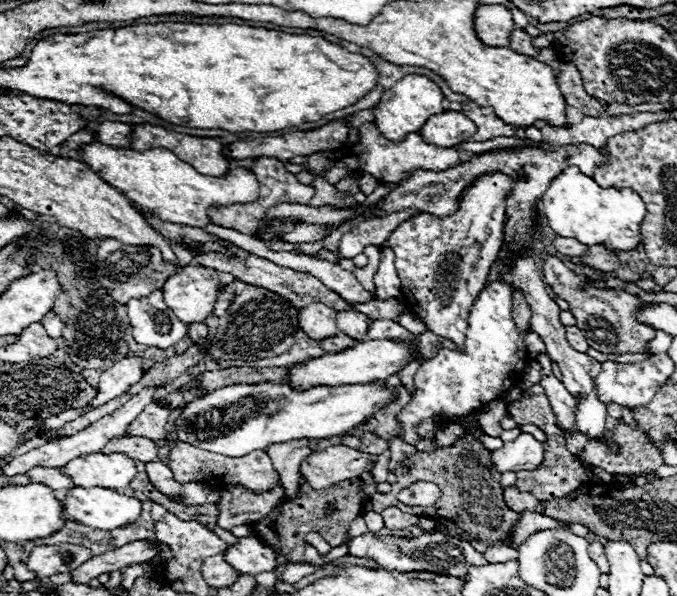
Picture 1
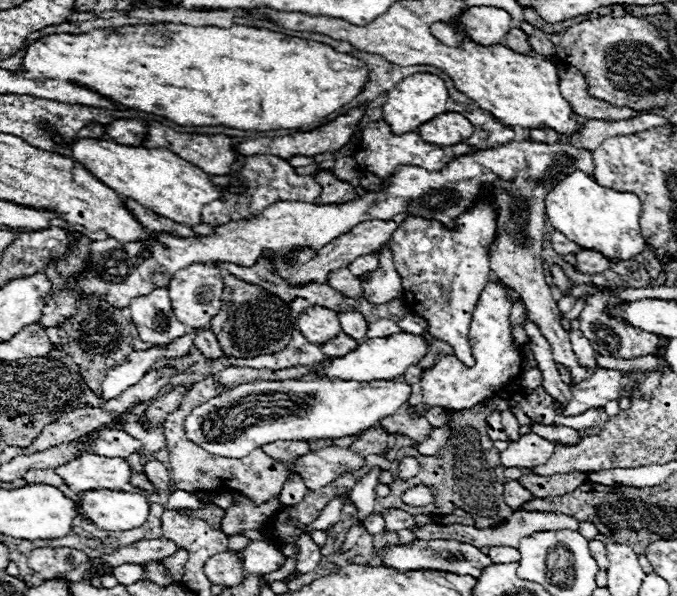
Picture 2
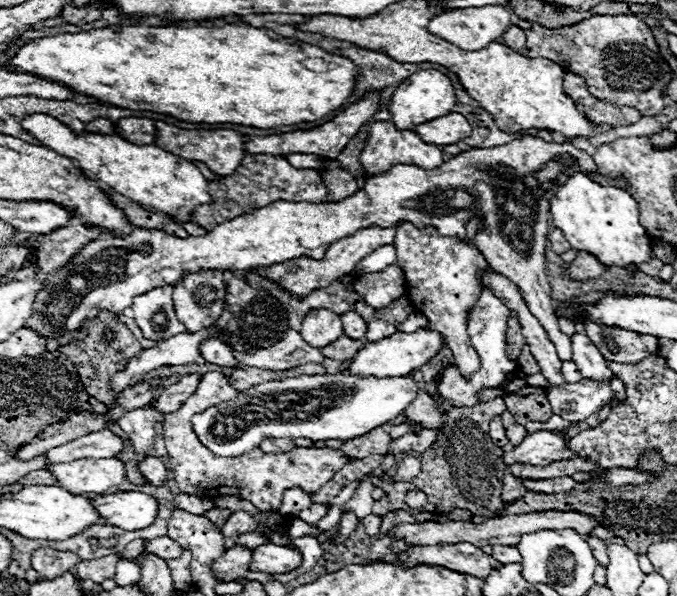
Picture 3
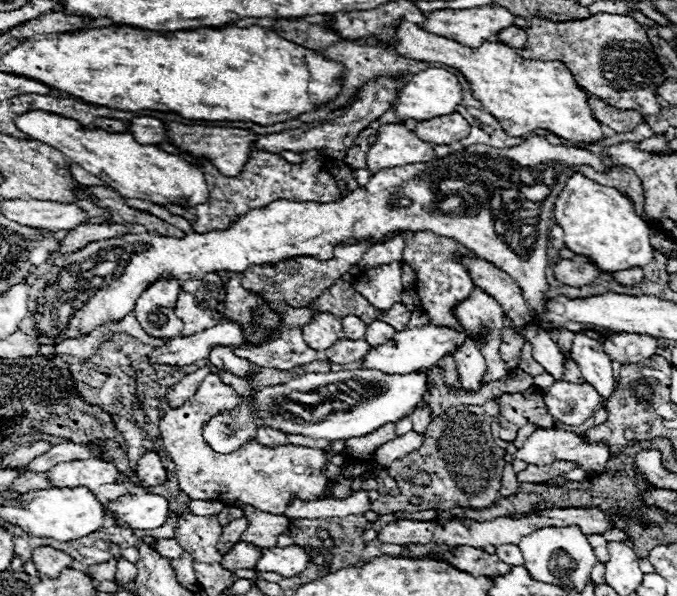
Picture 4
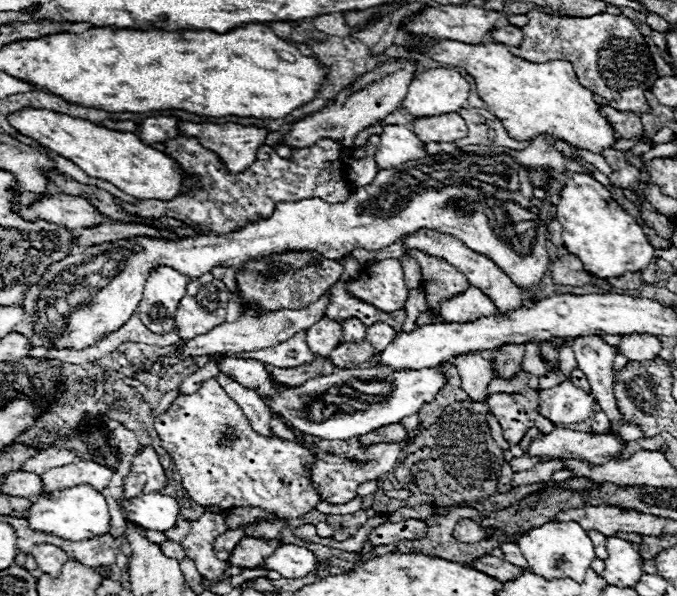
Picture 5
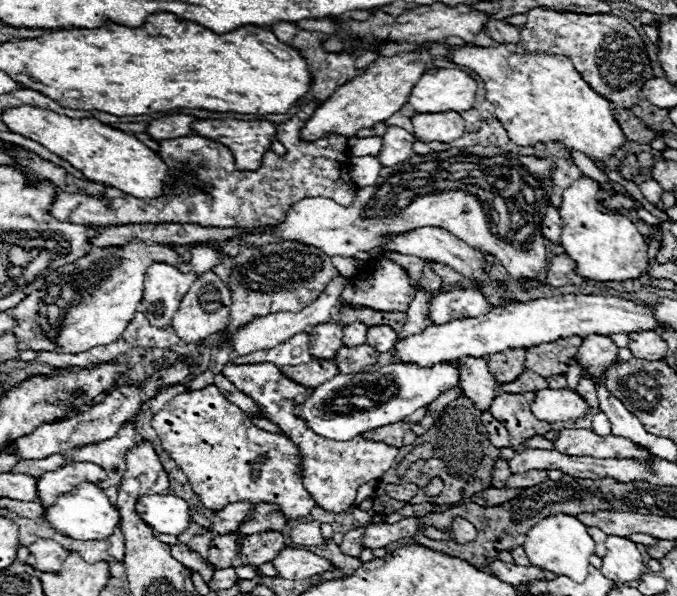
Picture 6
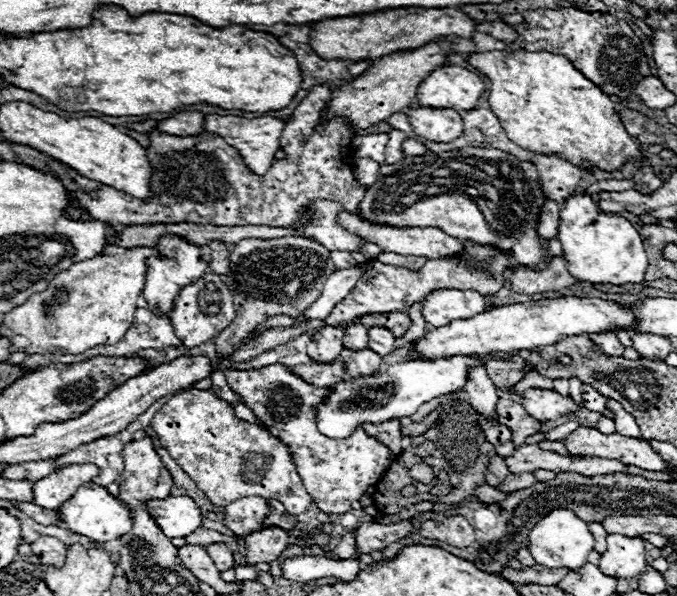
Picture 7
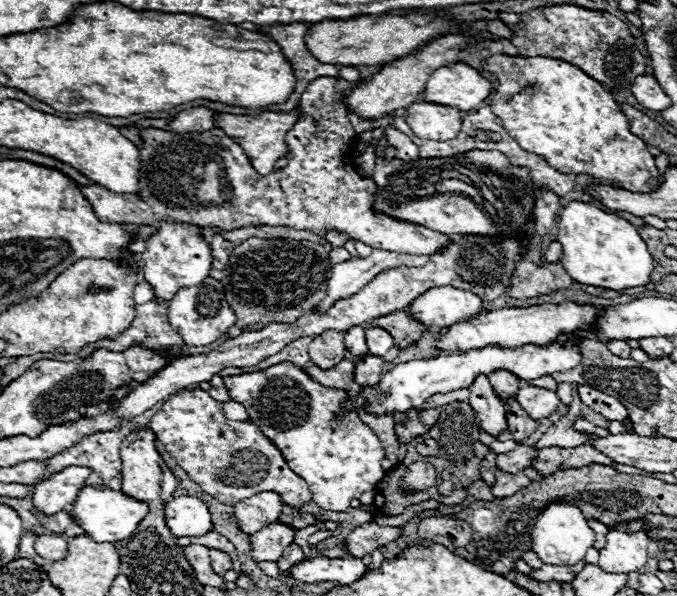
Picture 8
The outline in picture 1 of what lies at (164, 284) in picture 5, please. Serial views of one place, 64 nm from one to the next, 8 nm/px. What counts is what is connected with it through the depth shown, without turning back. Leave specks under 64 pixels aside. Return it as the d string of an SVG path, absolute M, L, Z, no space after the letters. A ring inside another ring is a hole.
M154 290L146 298L132 298L126 304L126 312L132 326L132 336L138 344L150 348L170 348L178 344L188 328L166 306L162 290Z

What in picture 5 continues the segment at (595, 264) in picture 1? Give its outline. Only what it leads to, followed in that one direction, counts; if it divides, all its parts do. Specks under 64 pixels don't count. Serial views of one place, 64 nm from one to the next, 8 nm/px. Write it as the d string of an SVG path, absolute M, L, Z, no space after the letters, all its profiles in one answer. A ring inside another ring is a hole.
M572 254L560 256L554 264L550 264L550 274L556 284L564 284L564 286L586 286L594 280L594 276L588 274L582 262Z

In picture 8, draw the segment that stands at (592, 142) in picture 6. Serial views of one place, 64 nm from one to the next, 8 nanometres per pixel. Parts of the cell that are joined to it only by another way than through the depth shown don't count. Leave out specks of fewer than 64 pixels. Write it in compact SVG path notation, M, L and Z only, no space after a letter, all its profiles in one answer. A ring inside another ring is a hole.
M494 54L482 60L482 68L498 78L498 86L494 88L490 102L492 112L502 120L510 138L514 138L524 150L544 156L546 162L560 172L590 174L602 180L602 184L620 182L630 192L652 192L658 188L660 174L654 164L654 156L648 152L646 144L628 130L628 120L620 112L614 96L580 68L560 58L508 54Z

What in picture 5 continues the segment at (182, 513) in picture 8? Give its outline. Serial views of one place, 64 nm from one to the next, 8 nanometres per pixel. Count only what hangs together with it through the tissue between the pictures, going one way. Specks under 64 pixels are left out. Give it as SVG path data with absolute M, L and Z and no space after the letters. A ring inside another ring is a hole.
M142 494L122 504L124 518L144 530L168 530L178 518L178 502L164 494Z

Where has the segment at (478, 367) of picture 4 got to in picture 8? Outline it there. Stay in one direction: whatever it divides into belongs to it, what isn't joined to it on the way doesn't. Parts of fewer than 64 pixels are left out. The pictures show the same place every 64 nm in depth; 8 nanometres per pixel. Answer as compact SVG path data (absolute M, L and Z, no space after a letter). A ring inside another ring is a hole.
M478 376L468 390L470 390L468 404L478 414L482 422L480 426L490 434L498 434L506 430L506 416L504 416L502 400L496 396L494 388L490 386L488 376Z

